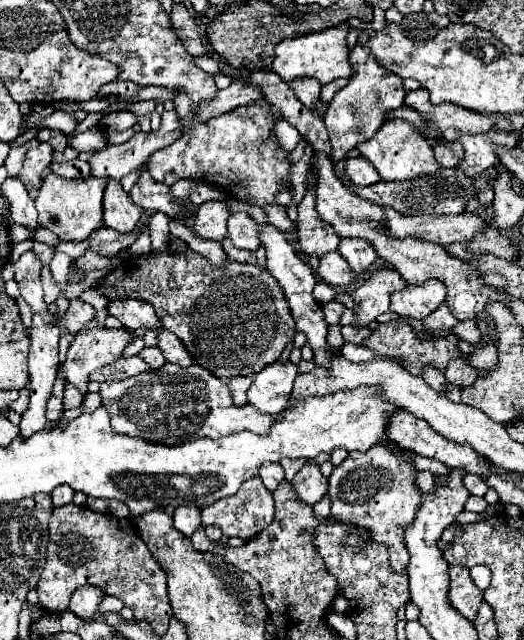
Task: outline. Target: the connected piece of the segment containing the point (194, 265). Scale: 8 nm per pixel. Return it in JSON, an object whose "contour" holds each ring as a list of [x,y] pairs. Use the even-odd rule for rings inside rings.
{"contour":[[[194,251],[186,253],[148,253],[142,257],[130,257],[122,261],[114,271],[110,271],[98,285],[98,291],[112,299],[140,299],[156,309],[160,325],[178,335],[194,361],[220,379],[230,379],[236,375],[256,375],[262,367],[274,363],[282,349],[292,341],[296,329],[286,299],[274,283],[274,277],[266,269],[258,269],[252,263],[236,263],[230,259],[226,267],[210,267],[202,255]],[[228,319],[228,325],[220,325]]]}

